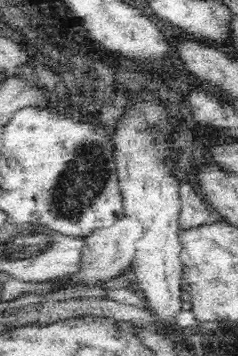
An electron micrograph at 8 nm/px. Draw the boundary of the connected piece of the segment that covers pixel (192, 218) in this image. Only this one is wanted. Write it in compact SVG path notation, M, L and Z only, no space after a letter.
M181 181L178 190L180 198L180 212L178 224L182 232L189 232L193 228L207 225L210 210L206 203L195 193L189 181Z

